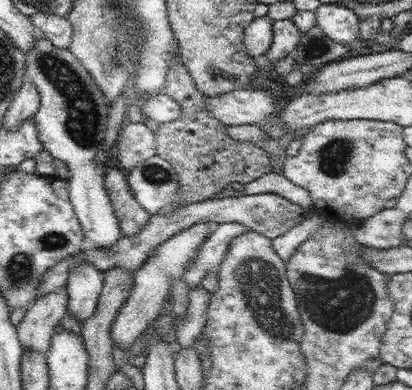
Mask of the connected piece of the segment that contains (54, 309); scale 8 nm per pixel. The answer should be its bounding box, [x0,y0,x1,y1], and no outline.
[16,292,68,353]

